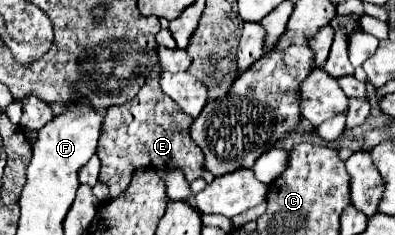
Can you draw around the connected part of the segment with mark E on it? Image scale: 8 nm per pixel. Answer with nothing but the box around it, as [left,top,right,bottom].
[97,65,205,199]

